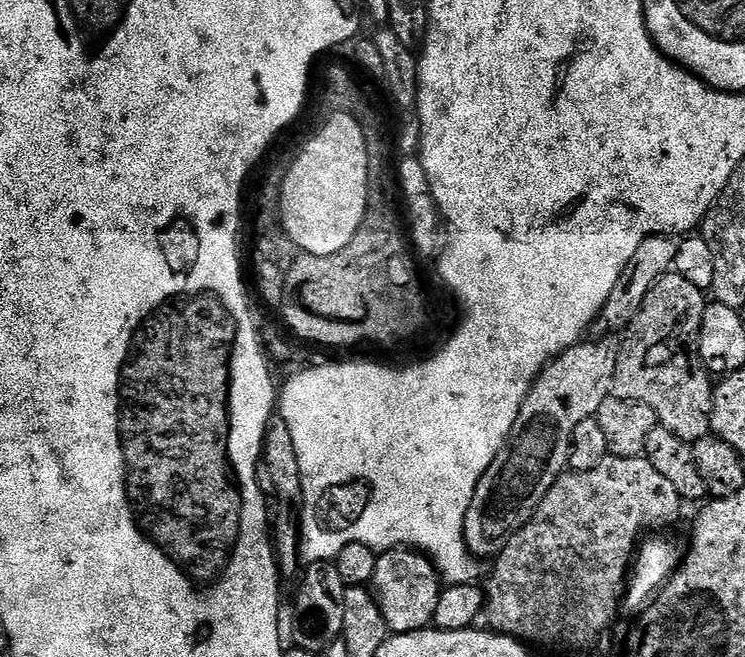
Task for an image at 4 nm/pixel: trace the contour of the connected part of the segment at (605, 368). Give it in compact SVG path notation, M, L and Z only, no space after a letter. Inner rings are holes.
M588 338L567 348L540 373L528 392L507 442L494 458L490 470L482 474L470 510L466 510L464 541L473 556L499 556L504 541L526 526L542 498L546 498L550 486L569 471L574 429L586 422L586 418L595 416L602 402L613 395L619 357L617 341Z

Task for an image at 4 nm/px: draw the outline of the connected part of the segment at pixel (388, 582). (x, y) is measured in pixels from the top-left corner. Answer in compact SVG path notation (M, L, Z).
M393 548L390 552L379 553L370 588L386 618L389 633L419 632L436 619L442 581L432 561L423 552Z

